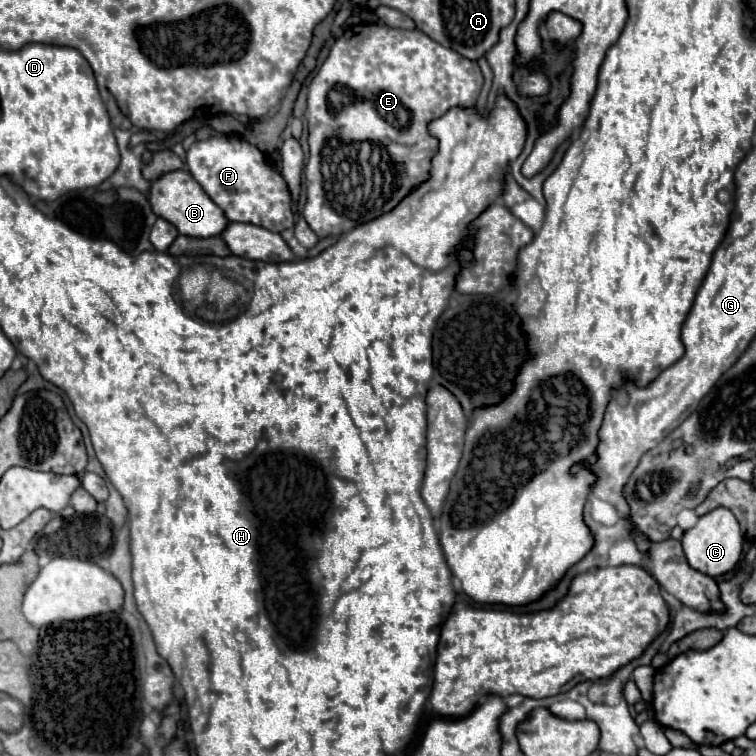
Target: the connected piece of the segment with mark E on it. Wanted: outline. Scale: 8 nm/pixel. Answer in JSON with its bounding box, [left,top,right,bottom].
[304,25,484,239]

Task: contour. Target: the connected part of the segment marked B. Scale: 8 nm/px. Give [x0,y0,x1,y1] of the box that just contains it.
[150,171,230,239]

